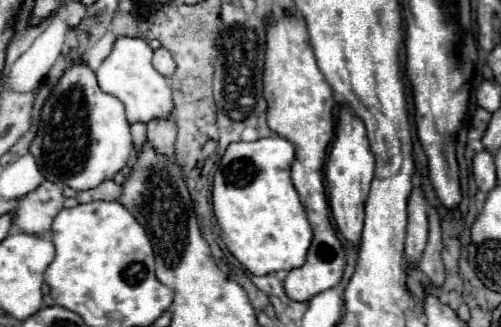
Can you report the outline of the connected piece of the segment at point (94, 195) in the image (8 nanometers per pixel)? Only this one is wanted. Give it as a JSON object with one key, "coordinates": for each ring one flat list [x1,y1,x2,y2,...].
{"coordinates":[[111,179,103,181,99,187,87,189,87,191,79,191,77,193,77,201,79,203,91,203,91,201,117,201,119,199,119,185]]}

